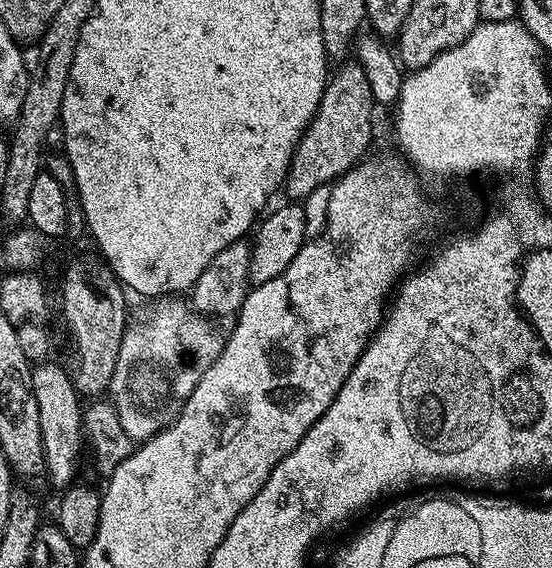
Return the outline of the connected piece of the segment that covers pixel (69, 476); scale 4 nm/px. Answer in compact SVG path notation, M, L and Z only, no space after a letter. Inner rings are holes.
M38 363L31 368L32 395L36 395L36 411L40 411L40 439L44 443L45 476L58 491L75 484L78 456L84 451L83 412L80 394L74 389L69 372L58 365ZM82 403L82 404L81 404Z

